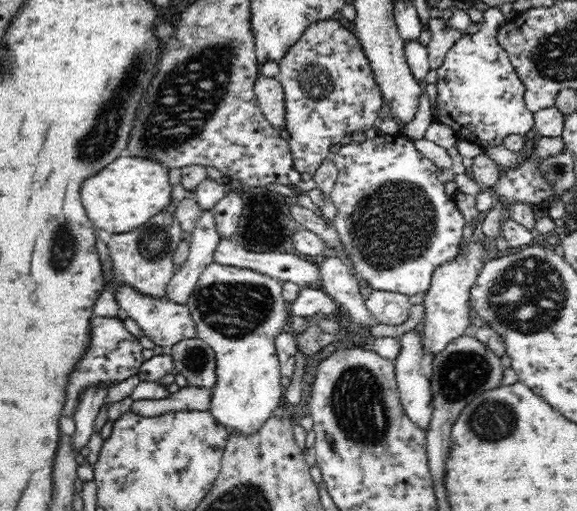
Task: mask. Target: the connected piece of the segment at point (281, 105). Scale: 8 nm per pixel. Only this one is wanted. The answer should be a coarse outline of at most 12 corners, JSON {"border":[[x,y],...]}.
{"border":[[260,75],[254,91],[262,114],[285,126],[285,93],[276,78]]}

